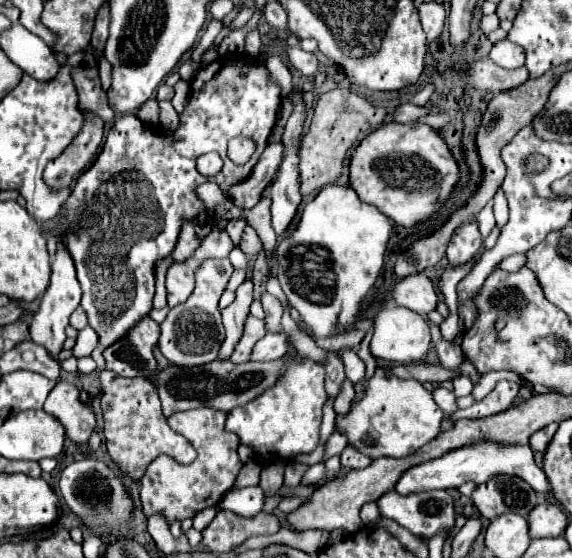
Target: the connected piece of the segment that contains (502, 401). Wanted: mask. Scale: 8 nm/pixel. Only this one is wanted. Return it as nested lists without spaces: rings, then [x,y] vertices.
[[[500,380],[496,384],[496,388],[480,402],[472,404],[466,410],[456,410],[454,414],[450,414],[450,420],[460,420],[460,418],[484,418],[484,416],[492,416],[498,414],[506,408],[510,408],[510,404],[514,402],[516,394],[520,390],[518,382],[508,382],[508,380]]]

